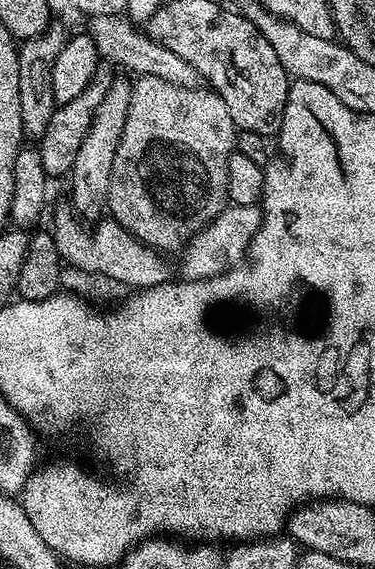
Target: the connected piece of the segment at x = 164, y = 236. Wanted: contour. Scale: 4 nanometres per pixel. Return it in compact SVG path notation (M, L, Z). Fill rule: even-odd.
M140 76L132 82L132 95L130 96L130 112L126 116L126 128L122 128L122 140L118 140L118 152L114 152L114 168L110 180L107 209L112 210L111 217L119 226L126 228L140 242L151 246L157 252L172 256L172 253L183 251L192 239L209 226L214 219L223 212L228 202L228 189L226 188L226 168L228 157L236 150L237 128L226 104L219 96L208 88L189 88L175 86L166 80L158 80L154 76Z

